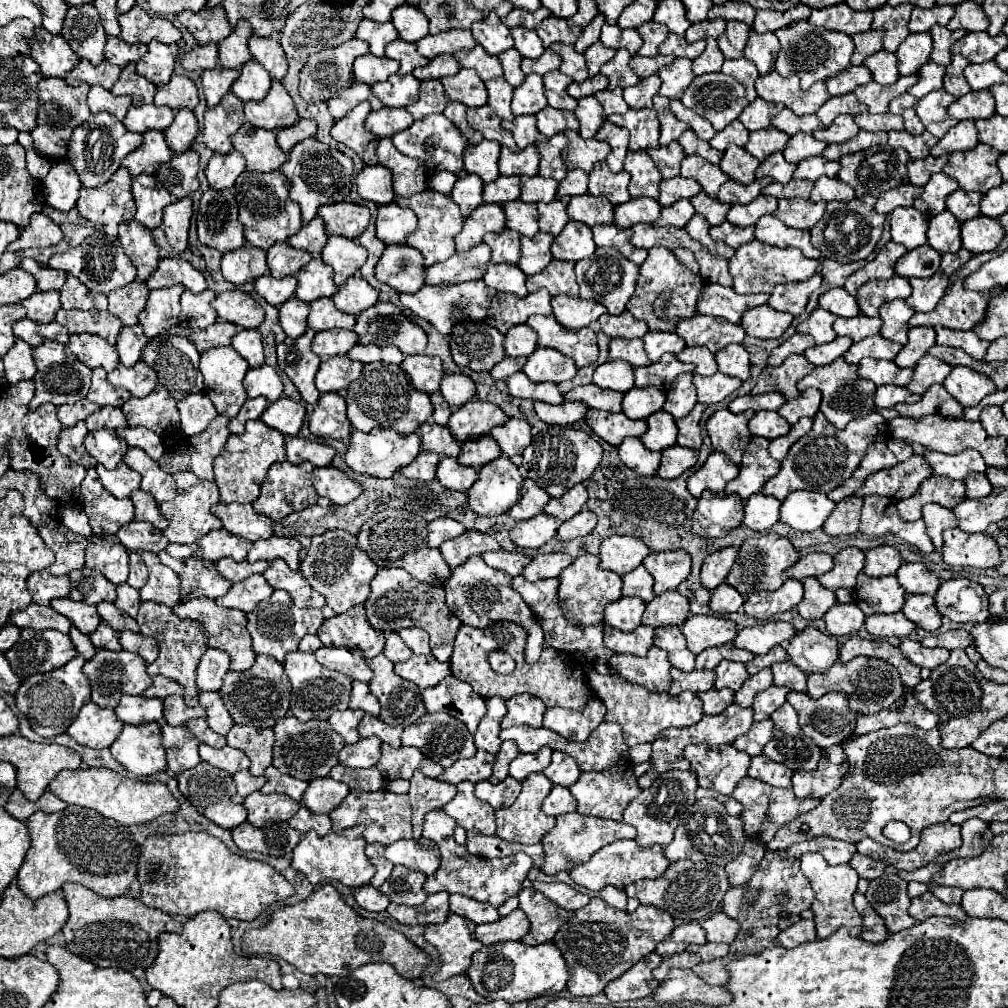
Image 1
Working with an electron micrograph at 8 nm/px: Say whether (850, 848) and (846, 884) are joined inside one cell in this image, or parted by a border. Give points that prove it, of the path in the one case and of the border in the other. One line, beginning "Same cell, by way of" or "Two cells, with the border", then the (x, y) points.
Two cells, with the border (799, 860), (806, 853), (816, 852), (820, 853), (830, 865), (849, 863)

